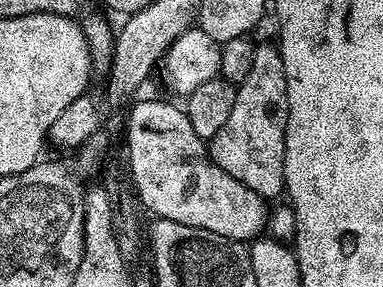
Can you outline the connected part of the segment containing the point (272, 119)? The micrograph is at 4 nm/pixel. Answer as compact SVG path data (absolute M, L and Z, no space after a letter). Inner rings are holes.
M254 45L251 69L236 87L231 116L208 143L210 158L223 172L238 175L243 184L272 200L285 190L285 129L287 128L287 76L276 45Z

